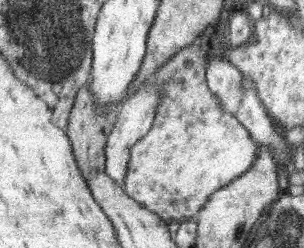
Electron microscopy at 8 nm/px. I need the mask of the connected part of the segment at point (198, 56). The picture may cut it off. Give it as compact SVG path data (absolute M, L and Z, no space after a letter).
M192 43L184 47L176 55L170 57L167 63L160 66L160 69L156 71L156 75L152 75L148 81L144 81L142 88L150 86L150 84L156 84L156 86L162 86L162 99L160 99L160 105L158 105L158 115L154 119L154 125L150 130L149 134L146 134L131 150L131 160L128 168L128 175L126 176L126 182L124 190L127 194L135 199L142 207L148 206L148 210L158 213L165 221L170 220L182 223L188 218L193 218L198 216L200 210L208 203L208 200L214 195L218 190L224 189L229 186L232 181L235 181L238 177L243 177L245 173L248 173L255 163L259 160L259 148L260 145L251 138L251 131L247 130L246 126L236 118L234 113L230 113L224 109L220 99L216 97L214 92L212 92L209 82L207 80L207 68L208 68L208 57L210 53L202 50L199 43Z

